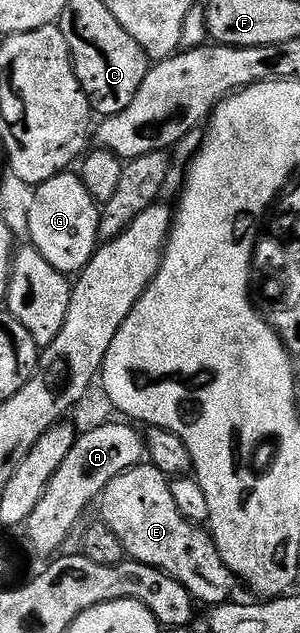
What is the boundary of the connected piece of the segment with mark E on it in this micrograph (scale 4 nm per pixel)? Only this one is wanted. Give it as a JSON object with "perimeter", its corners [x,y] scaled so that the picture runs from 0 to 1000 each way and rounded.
{"perimeter":[[[473,730],[450,739],[430,739],[410,749],[387,752],[337,779],[330,785],[333,820],[370,837],[383,837],[383,844],[397,844],[397,853],[410,856],[427,883],[460,885],[490,894],[517,894],[570,907],[570,913],[597,918],[643,940],[647,949],[673,956],[683,953],[683,957],[813,949],[823,940],[820,930],[793,916],[790,908],[743,888],[707,845],[667,826],[630,823],[597,809],[567,760],[567,754],[547,752],[513,733],[493,730]]]}

